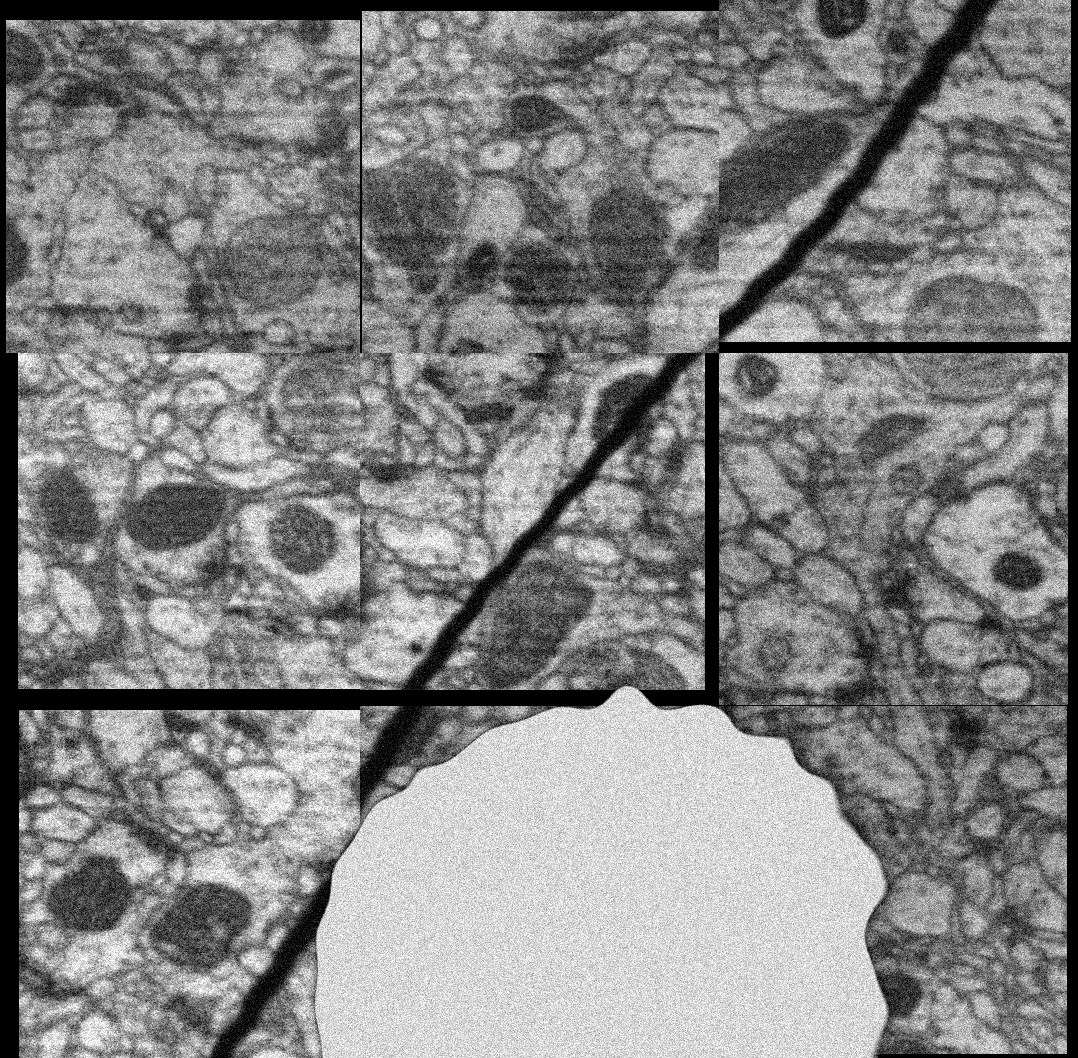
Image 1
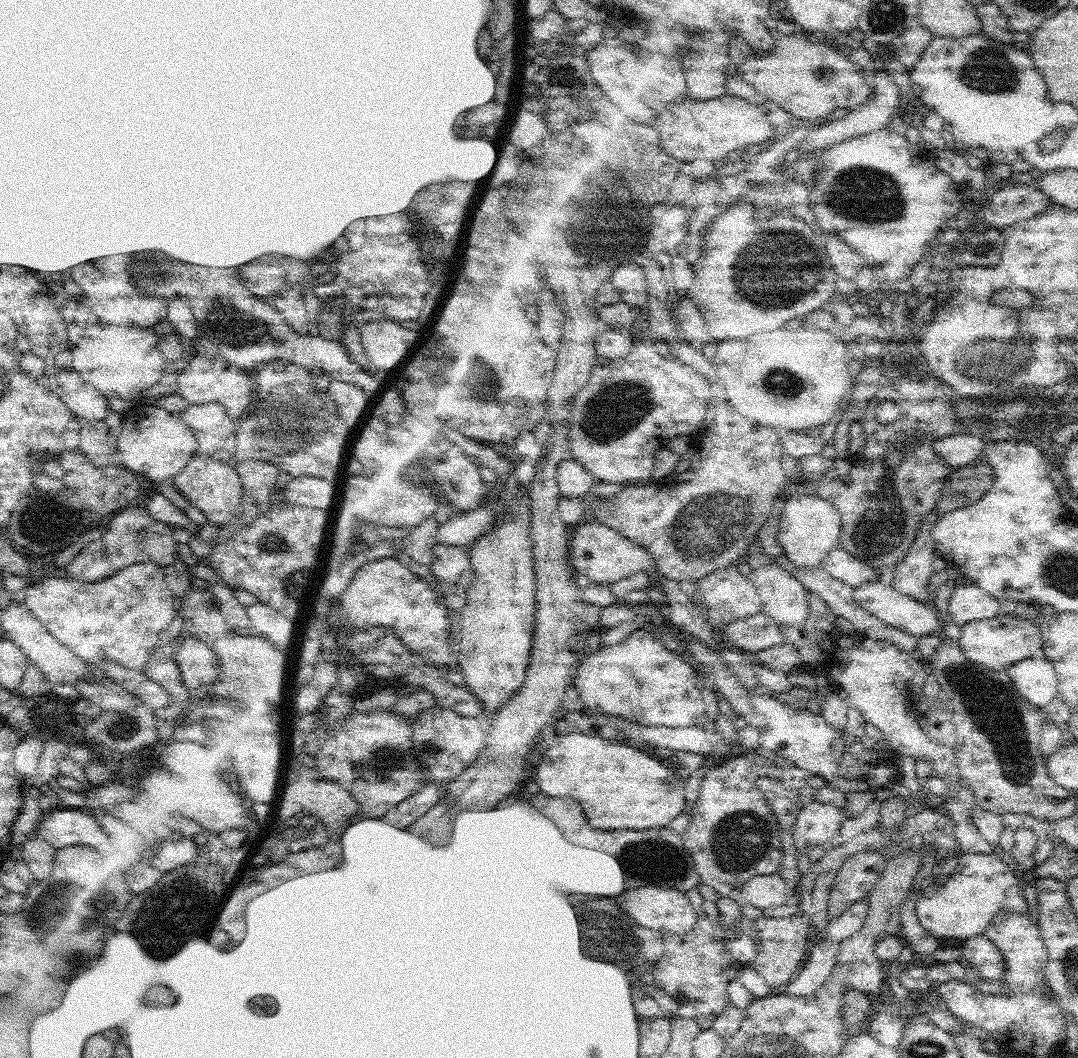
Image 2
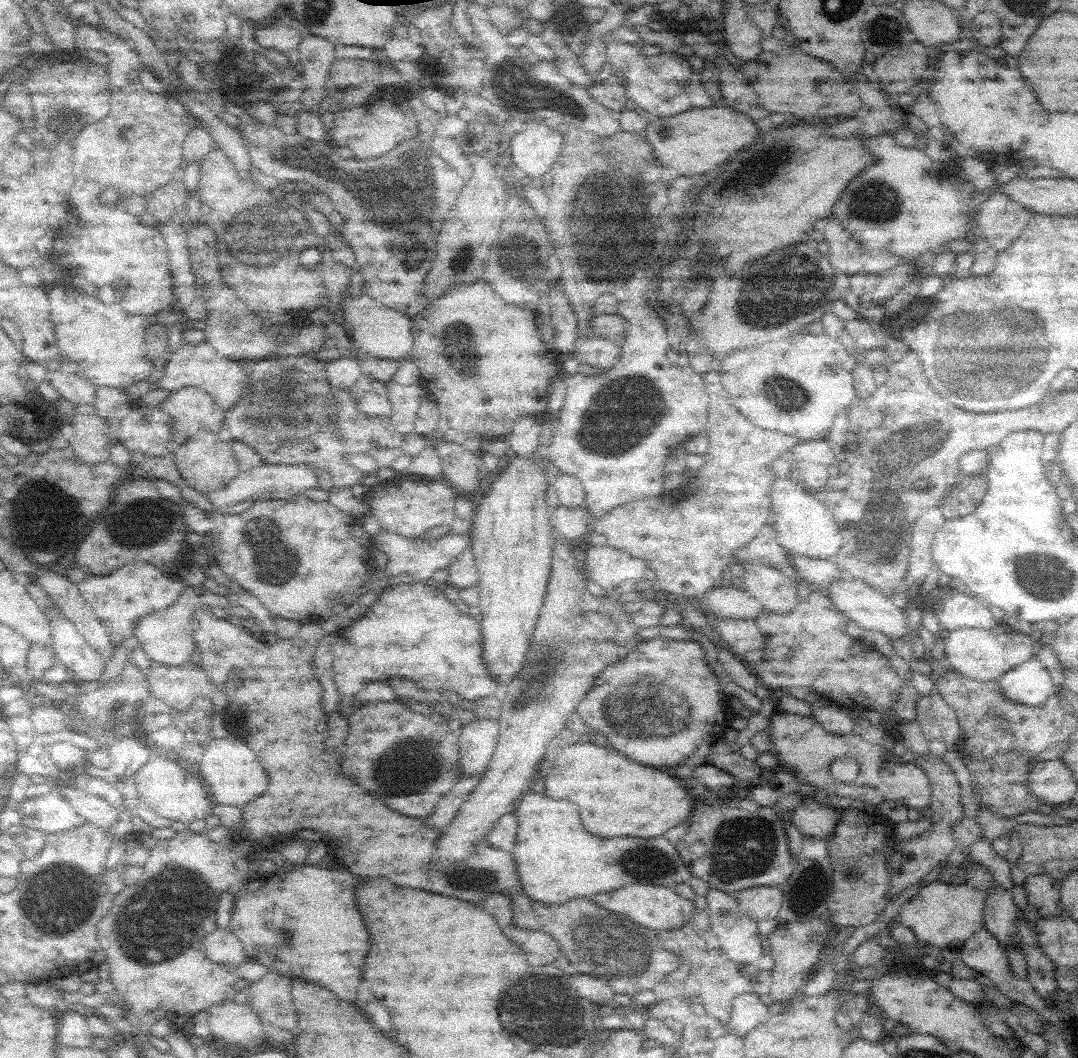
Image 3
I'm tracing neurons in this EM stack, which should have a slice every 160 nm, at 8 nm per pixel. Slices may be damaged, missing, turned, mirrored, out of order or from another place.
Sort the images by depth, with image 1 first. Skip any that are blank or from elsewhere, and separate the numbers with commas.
1, 3, 2

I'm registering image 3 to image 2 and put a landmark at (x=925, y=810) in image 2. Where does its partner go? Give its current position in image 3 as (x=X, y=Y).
(x=923, y=819)

